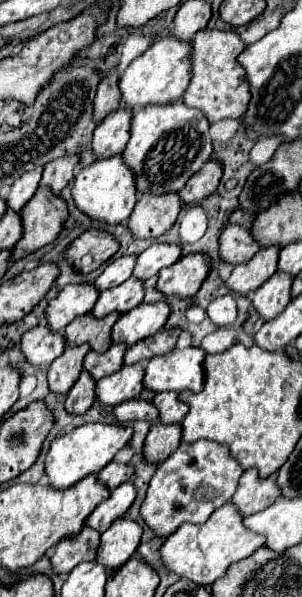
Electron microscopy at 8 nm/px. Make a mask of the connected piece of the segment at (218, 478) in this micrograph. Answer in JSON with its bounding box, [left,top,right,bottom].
[141,441,241,537]

